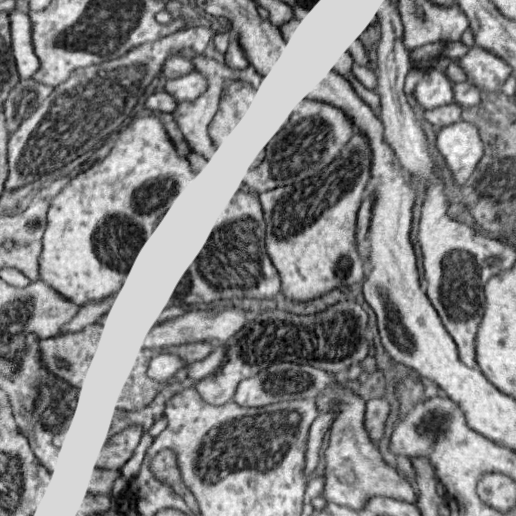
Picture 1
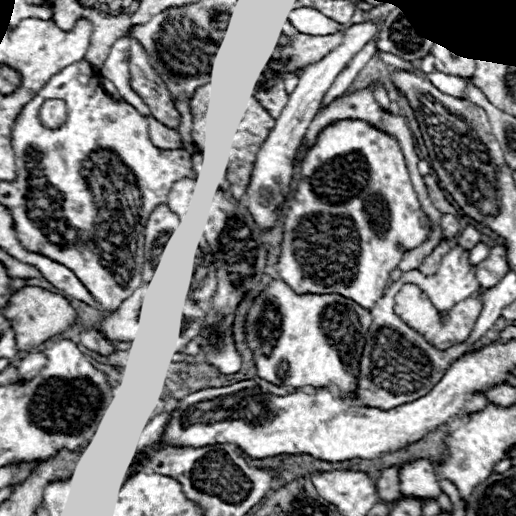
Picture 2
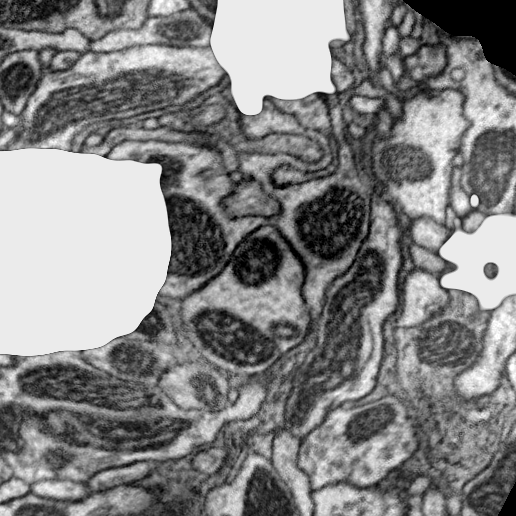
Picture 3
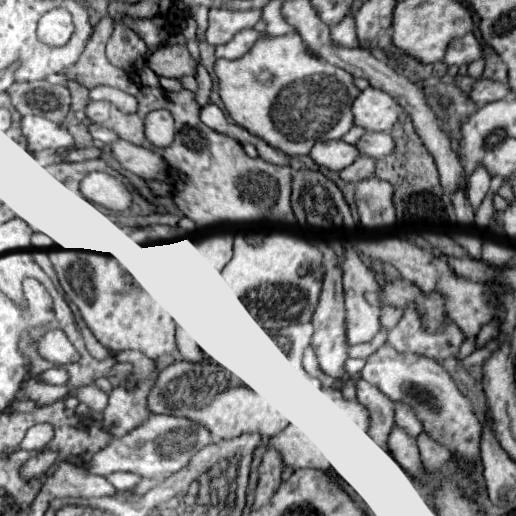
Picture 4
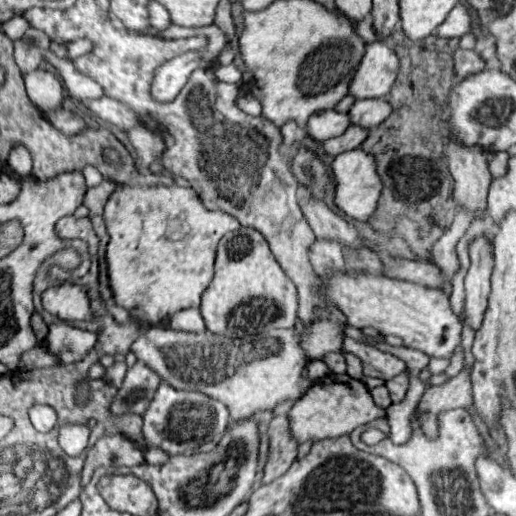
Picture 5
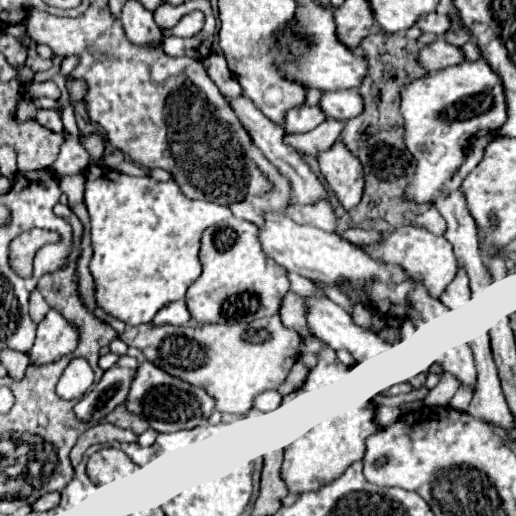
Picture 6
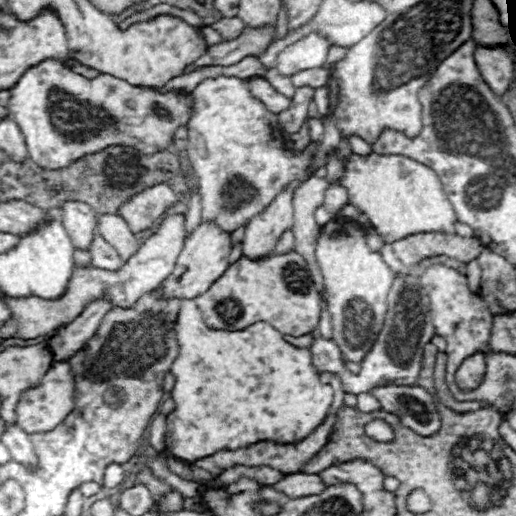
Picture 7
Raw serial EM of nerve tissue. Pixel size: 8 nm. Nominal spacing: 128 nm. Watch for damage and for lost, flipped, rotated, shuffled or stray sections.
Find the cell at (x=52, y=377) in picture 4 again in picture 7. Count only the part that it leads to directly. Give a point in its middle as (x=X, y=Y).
(x=380, y=509)

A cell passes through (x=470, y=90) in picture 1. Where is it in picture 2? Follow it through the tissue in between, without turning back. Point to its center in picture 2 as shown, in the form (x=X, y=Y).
(x=405, y=515)

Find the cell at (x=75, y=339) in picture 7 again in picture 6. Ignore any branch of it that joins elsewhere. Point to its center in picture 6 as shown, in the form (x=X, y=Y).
(x=307, y=186)

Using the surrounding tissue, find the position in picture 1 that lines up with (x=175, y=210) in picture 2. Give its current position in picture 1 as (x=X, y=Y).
(x=225, y=389)

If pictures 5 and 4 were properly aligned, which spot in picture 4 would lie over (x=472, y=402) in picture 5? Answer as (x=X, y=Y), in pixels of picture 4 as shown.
(x=480, y=398)

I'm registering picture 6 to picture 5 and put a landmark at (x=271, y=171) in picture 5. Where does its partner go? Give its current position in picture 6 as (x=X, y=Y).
(x=268, y=160)

